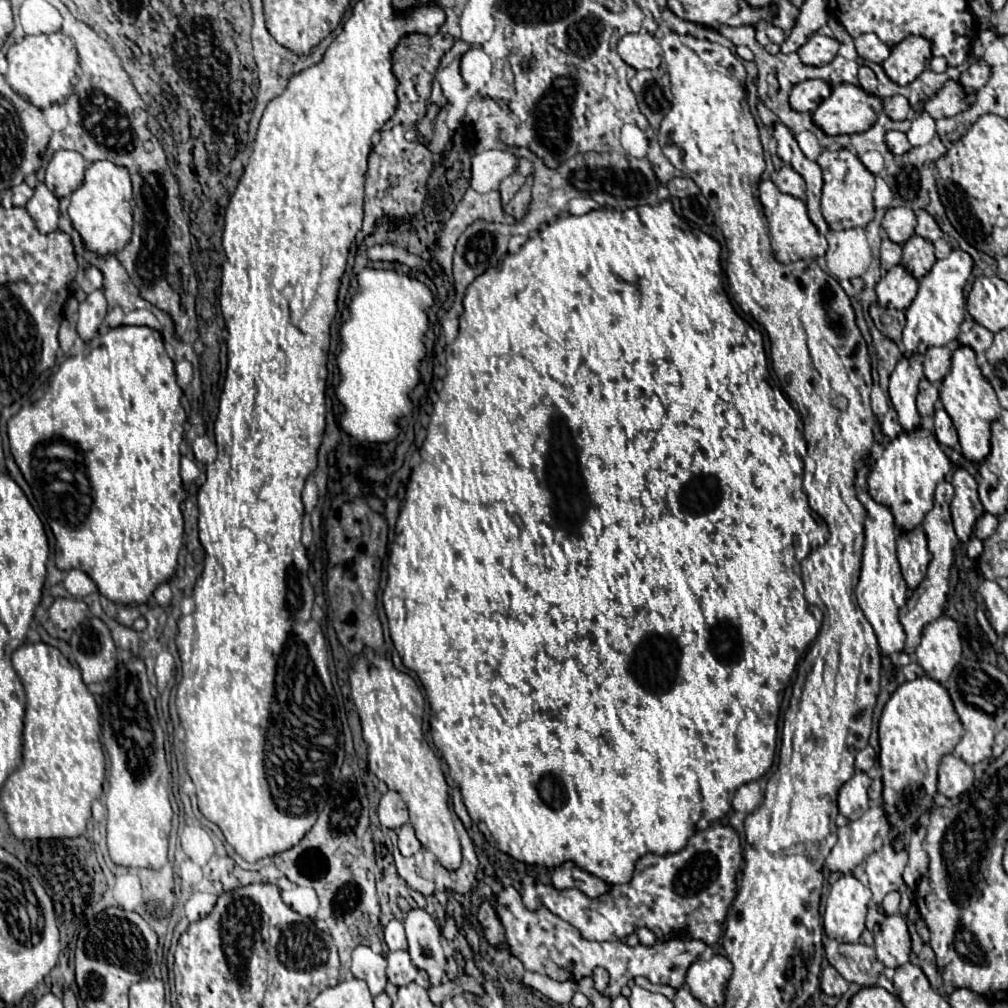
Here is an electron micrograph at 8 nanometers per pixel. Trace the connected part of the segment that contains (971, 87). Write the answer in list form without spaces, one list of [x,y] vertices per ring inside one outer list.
[[[979,59],[971,63],[971,67],[965,73],[961,73],[959,81],[961,85],[965,85],[967,93],[977,93],[989,81],[989,77],[991,77],[991,67],[987,65],[985,59]]]

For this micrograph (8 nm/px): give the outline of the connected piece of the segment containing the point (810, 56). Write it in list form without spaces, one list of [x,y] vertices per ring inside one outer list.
[[[815,33],[797,53],[805,65],[821,67],[831,63],[837,57],[837,51],[839,51],[839,41],[835,37]]]

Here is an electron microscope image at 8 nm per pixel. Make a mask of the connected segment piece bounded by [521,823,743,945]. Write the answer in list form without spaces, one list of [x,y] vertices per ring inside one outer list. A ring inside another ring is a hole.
[[[711,823],[705,831],[697,831],[687,847],[673,855],[643,855],[633,879],[623,885],[611,885],[601,897],[587,897],[579,889],[557,891],[553,885],[543,885],[531,875],[521,881],[521,897],[529,911],[547,907],[553,915],[571,923],[589,941],[625,939],[637,927],[653,929],[657,939],[667,939],[671,933],[703,939],[713,945],[721,935],[721,923],[735,897],[735,875],[741,867],[741,841],[731,825]]]

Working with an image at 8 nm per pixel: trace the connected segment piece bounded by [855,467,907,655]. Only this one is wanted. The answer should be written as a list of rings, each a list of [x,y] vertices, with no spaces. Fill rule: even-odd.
[[[861,467],[857,471],[857,479],[855,479],[857,499],[867,509],[863,565],[861,565],[861,577],[859,577],[855,595],[857,595],[859,607],[863,609],[867,621],[875,629],[881,653],[891,655],[891,653],[899,653],[903,649],[903,643],[905,643],[905,633],[903,633],[903,627],[901,627],[901,623],[897,619],[897,613],[899,613],[901,605],[905,605],[907,583],[905,583],[905,579],[901,575],[901,567],[899,567],[897,553],[895,553],[895,527],[897,525],[895,525],[893,513],[883,503],[873,501],[873,497],[867,493],[867,475],[869,475],[869,469]]]

